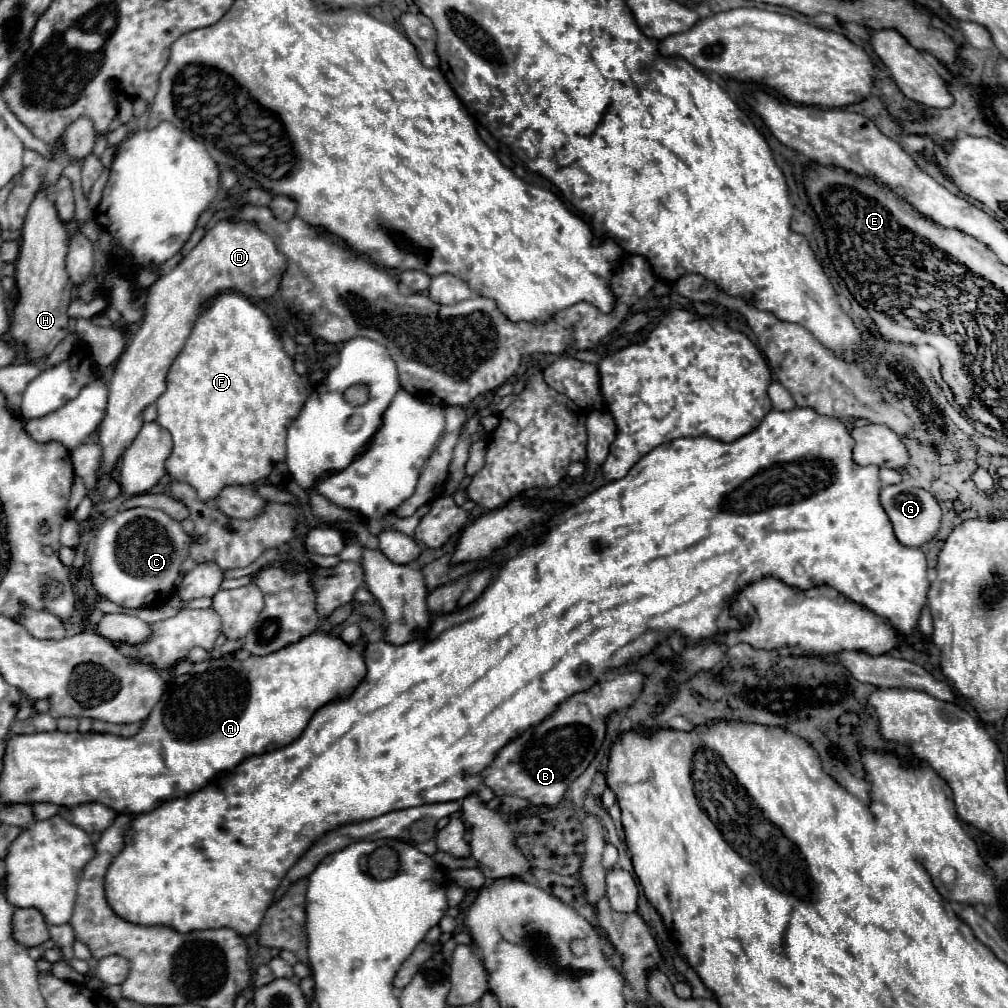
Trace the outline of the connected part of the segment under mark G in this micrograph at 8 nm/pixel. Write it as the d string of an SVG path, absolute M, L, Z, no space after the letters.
M908 483L888 485L880 493L880 501L882 501L882 507L888 513L892 525L894 525L894 533L896 533L896 537L898 537L898 541L902 545L906 545L906 547L922 547L924 543L932 541L938 535L942 509L938 505L938 501L934 499L934 495L928 493L926 489L912 487Z

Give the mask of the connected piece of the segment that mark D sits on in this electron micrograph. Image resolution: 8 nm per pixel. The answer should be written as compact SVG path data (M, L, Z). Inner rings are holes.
M220 221L206 231L202 241L170 273L150 285L142 325L118 359L116 371L108 385L108 407L98 429L98 445L102 447L98 479L114 469L126 447L140 433L144 425L144 407L154 403L166 391L166 373L174 357L184 347L184 341L202 311L202 303L226 289L240 291L248 297L266 299L278 289L284 271L286 257L254 223Z

